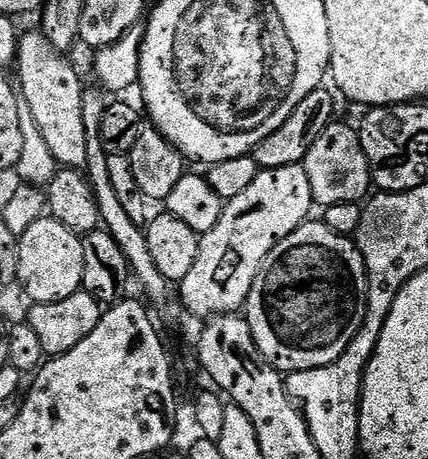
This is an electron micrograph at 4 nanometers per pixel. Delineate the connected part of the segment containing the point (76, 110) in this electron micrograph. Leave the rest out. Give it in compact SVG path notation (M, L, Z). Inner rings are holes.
M22 33L17 39L16 81L19 94L27 98L31 115L42 132L44 143L51 150L56 165L81 170L87 164L87 128L83 128L83 96L77 70L60 51L54 49L45 34ZM21 81L21 86L20 82Z

